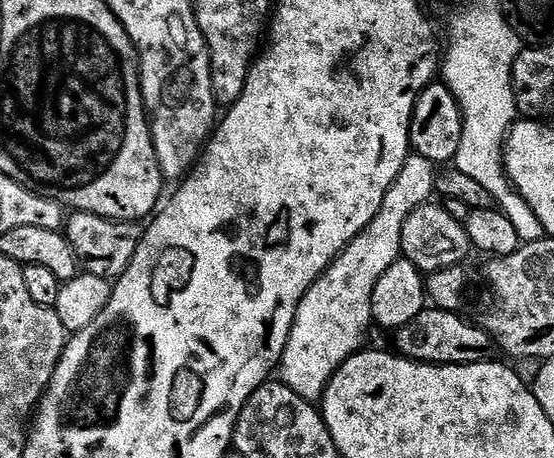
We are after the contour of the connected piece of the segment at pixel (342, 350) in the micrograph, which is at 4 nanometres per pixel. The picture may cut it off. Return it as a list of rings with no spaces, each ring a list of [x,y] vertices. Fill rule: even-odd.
[[[410,156],[396,184],[385,196],[385,203],[376,219],[341,257],[322,272],[321,278],[299,303],[279,362],[279,380],[303,400],[320,402],[325,396],[325,388],[343,362],[362,348],[365,328],[374,324],[373,296],[377,284],[387,275],[387,269],[402,256],[403,227],[412,213],[434,200],[439,177],[433,172],[435,166],[432,161]]]

